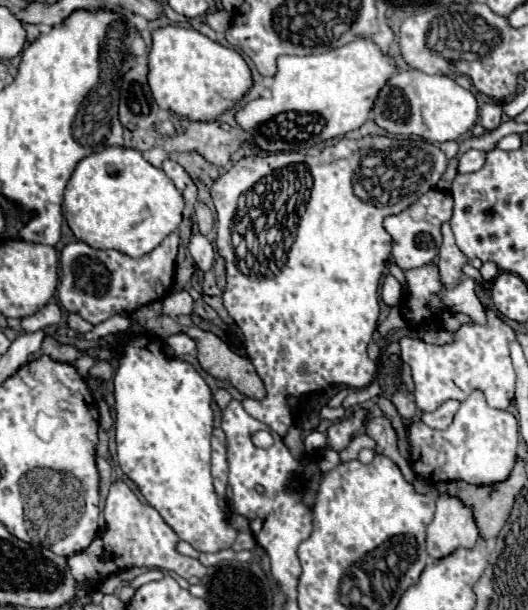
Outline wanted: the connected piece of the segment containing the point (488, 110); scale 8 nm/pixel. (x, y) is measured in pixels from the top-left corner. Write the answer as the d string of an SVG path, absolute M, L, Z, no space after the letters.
M488 102L480 108L480 124L486 128L486 130L494 130L500 126L500 120L502 120L502 104L496 104L496 102Z

